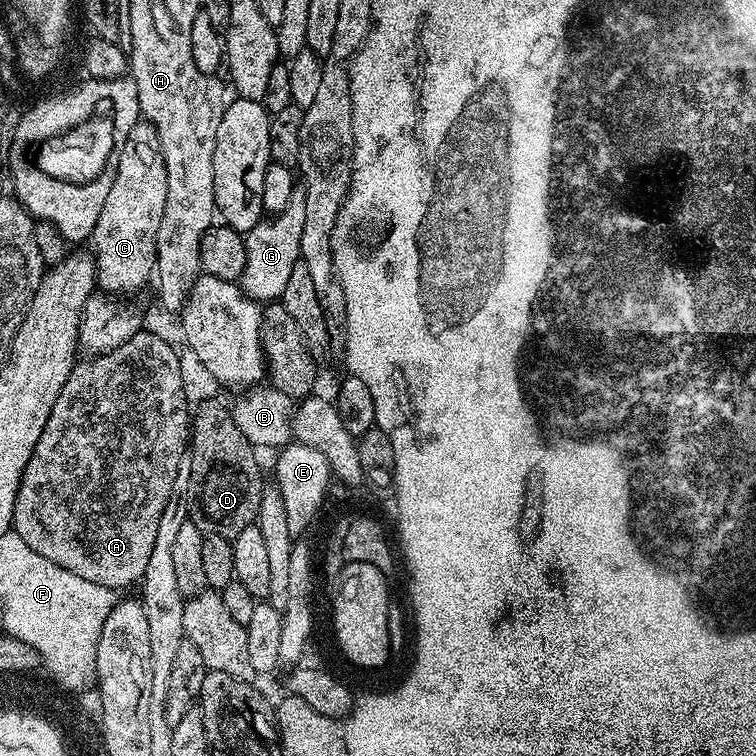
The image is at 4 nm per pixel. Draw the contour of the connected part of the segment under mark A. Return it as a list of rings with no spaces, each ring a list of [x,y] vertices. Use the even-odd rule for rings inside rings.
[[[141,330],[133,334],[122,346],[109,352],[102,352],[88,358],[85,364],[77,363],[73,367],[70,378],[62,386],[58,394],[58,402],[54,402],[54,410],[50,410],[50,418],[46,418],[46,430],[42,430],[42,438],[38,438],[38,446],[34,446],[34,454],[22,474],[22,482],[18,486],[18,494],[14,502],[12,528],[30,546],[30,550],[38,550],[42,558],[78,574],[78,578],[86,578],[86,582],[98,582],[113,590],[128,588],[131,584],[139,585],[146,574],[147,562],[153,553],[155,538],[158,535],[159,519],[162,510],[166,510],[166,502],[172,497],[176,485],[178,466],[185,463],[186,453],[190,448],[190,404],[184,393],[184,372],[180,369],[180,360],[176,352],[160,336]]]

